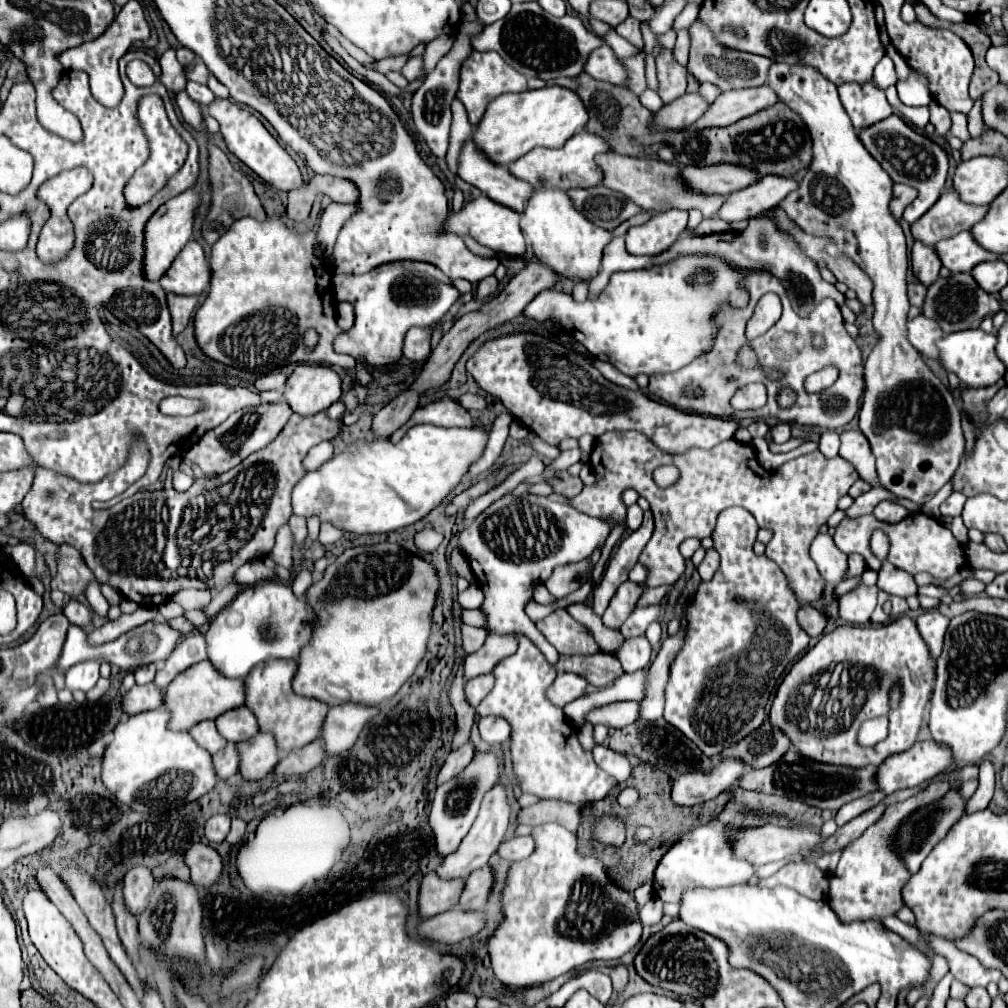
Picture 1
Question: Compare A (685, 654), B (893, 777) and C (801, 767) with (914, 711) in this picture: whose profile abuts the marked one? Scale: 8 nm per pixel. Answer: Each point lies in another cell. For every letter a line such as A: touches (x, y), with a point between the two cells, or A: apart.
A: touches (788, 668)
B: touches (895, 754)
C: touches (828, 763)

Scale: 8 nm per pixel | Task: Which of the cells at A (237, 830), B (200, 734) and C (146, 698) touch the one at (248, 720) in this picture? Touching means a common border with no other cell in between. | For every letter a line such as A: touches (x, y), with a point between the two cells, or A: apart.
A: apart
B: touches (219, 732)
C: apart

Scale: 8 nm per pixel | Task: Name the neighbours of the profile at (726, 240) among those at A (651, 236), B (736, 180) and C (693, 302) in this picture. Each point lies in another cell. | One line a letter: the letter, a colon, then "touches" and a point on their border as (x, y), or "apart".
A: touches (670, 247)
B: apart
C: touches (704, 254)

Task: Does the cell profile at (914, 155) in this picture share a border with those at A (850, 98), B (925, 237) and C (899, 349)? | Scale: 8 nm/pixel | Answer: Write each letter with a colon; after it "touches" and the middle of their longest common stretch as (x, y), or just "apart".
A: touches (875, 122)
B: touches (929, 208)
C: touches (874, 157)

